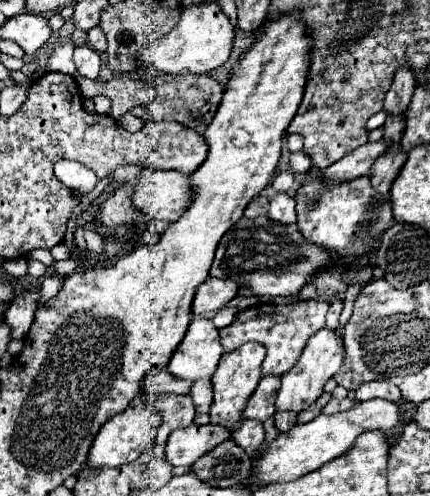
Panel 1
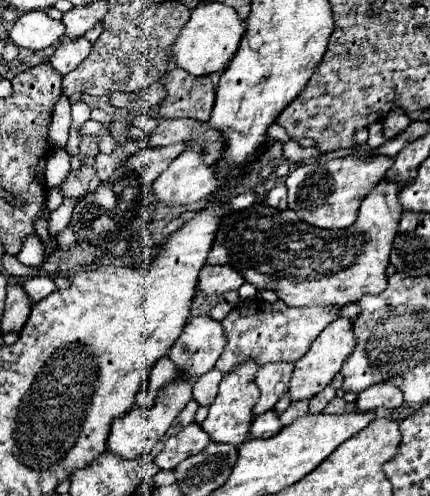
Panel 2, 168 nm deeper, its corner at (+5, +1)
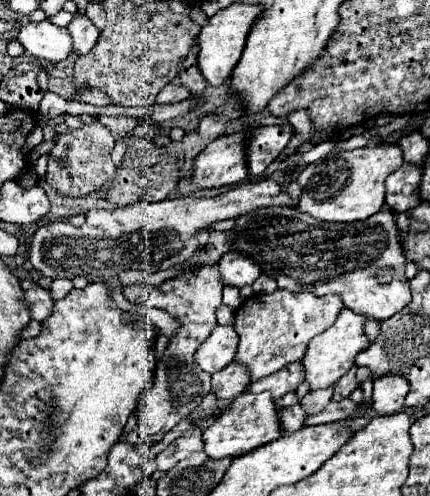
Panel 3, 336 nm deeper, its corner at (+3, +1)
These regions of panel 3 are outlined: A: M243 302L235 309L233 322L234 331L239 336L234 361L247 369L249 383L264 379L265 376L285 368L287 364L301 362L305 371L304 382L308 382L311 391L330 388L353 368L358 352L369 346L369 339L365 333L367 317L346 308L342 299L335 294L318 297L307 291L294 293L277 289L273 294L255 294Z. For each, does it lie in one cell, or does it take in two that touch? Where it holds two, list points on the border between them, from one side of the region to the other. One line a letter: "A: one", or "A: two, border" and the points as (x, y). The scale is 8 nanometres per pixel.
A: two, border (345, 307), (327, 328), (318, 333), (307, 344), (301, 361)

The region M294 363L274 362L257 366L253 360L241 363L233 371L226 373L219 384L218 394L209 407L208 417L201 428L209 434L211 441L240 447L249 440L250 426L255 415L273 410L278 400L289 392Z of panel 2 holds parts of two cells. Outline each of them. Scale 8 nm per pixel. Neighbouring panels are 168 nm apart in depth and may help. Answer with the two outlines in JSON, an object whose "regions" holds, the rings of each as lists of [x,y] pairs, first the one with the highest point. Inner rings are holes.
{"regions":[[[[247,360],[223,377],[218,394],[209,407],[208,417],[201,424],[201,428],[209,434],[211,441],[240,447],[249,440],[250,426],[255,417],[253,409],[261,396],[260,389],[254,383],[254,375],[258,368],[253,360]]],[[[289,362],[268,363],[258,368],[254,383],[260,389],[261,396],[253,409],[255,415],[273,410],[276,402],[289,392],[292,371],[294,363]]]]}

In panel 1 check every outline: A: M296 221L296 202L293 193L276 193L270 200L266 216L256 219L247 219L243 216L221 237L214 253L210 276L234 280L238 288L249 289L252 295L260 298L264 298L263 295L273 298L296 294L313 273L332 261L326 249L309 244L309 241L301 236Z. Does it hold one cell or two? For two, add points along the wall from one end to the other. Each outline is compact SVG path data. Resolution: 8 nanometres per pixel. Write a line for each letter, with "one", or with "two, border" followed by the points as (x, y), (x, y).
A: two, border (266, 215), (269, 219), (275, 220), (278, 223), (286, 225), (295, 224)

